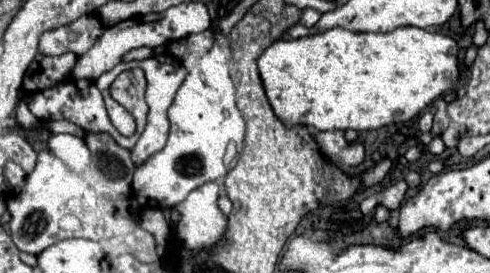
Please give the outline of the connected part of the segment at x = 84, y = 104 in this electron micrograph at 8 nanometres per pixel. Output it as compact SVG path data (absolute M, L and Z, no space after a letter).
M70 79L66 83L60 83L56 87L50 87L50 89L44 89L44 91L38 91L32 101L30 101L30 111L40 119L40 121L46 121L46 119L68 119L72 123L76 123L78 127L82 127L86 133L110 133L114 137L114 141L124 147L124 149L132 149L142 133L142 129L146 127L146 115L136 115L136 125L138 125L138 131L132 135L132 137L122 137L110 123L108 115L106 115L106 109L104 109L104 101L102 101L102 95L98 91L98 87L94 85L94 81L88 81L88 79Z

